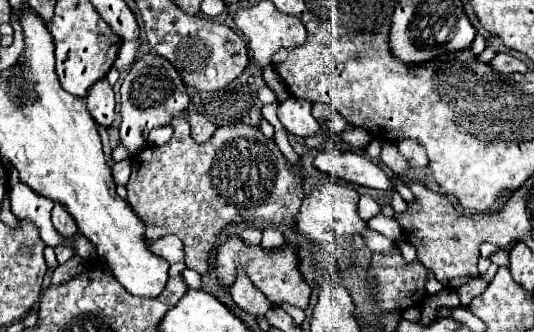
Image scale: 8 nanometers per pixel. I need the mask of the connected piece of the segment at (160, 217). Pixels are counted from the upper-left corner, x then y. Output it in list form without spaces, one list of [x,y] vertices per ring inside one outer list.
[[[184,116],[172,120],[174,136],[164,146],[144,146],[132,158],[132,174],[128,180],[128,202],[138,216],[146,222],[146,238],[158,240],[174,234],[184,242],[186,266],[198,274],[210,270],[210,254],[216,248],[218,234],[230,224],[264,222],[272,226],[296,226],[296,216],[304,200],[304,174],[302,164],[286,164],[288,160],[278,150],[276,142],[266,138],[260,128],[246,124],[224,124],[206,144],[196,144],[190,136]]]

